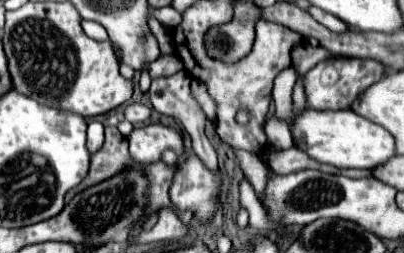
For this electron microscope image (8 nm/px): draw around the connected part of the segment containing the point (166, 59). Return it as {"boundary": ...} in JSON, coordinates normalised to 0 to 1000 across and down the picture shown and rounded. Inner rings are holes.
{"boundary":[[[399,209],[379,249],[364,257],[374,312],[418,304],[418,296],[433,296],[438,281],[448,281],[448,273],[453,273],[453,241],[438,217],[408,217],[408,209]]]}

